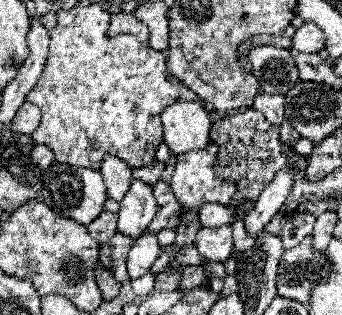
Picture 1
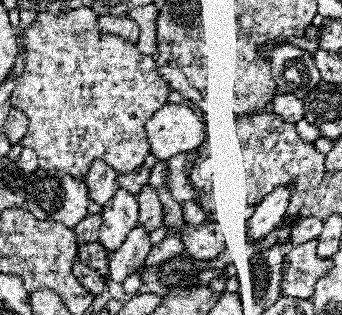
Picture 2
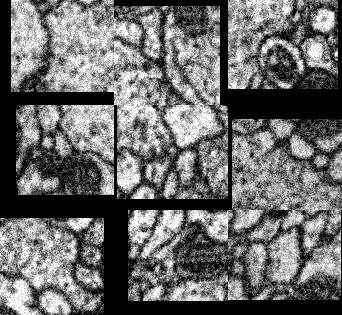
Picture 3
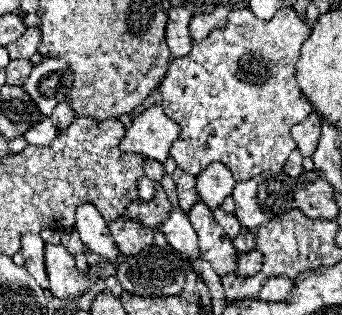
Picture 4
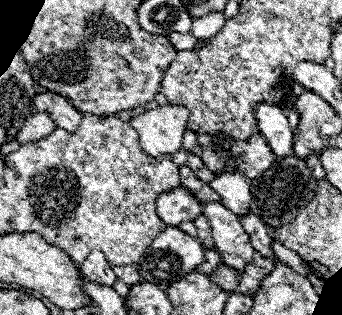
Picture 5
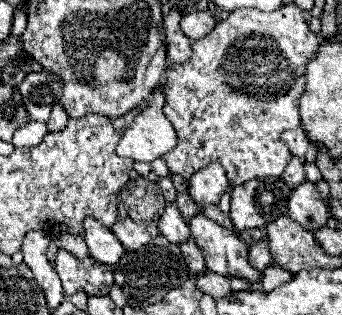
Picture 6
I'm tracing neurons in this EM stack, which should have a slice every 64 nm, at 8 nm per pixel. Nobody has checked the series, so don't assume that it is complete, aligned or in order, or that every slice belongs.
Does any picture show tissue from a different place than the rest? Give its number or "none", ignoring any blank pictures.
none

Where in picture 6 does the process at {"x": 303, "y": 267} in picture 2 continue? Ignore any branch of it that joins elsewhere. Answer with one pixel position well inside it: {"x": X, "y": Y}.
{"x": 96, "y": 279}

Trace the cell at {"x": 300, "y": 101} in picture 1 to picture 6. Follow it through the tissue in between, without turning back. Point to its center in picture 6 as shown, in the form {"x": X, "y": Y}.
{"x": 2, "y": 115}

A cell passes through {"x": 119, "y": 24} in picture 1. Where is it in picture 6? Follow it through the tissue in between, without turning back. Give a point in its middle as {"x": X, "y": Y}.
{"x": 196, "y": 25}

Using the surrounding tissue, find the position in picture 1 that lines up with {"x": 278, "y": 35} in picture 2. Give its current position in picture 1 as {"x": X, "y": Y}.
{"x": 263, "y": 37}

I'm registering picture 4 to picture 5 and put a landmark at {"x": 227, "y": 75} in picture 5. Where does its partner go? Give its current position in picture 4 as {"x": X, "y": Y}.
{"x": 71, "y": 172}

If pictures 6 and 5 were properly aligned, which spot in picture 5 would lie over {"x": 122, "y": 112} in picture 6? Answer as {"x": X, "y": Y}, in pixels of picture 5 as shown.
{"x": 151, "y": 94}

